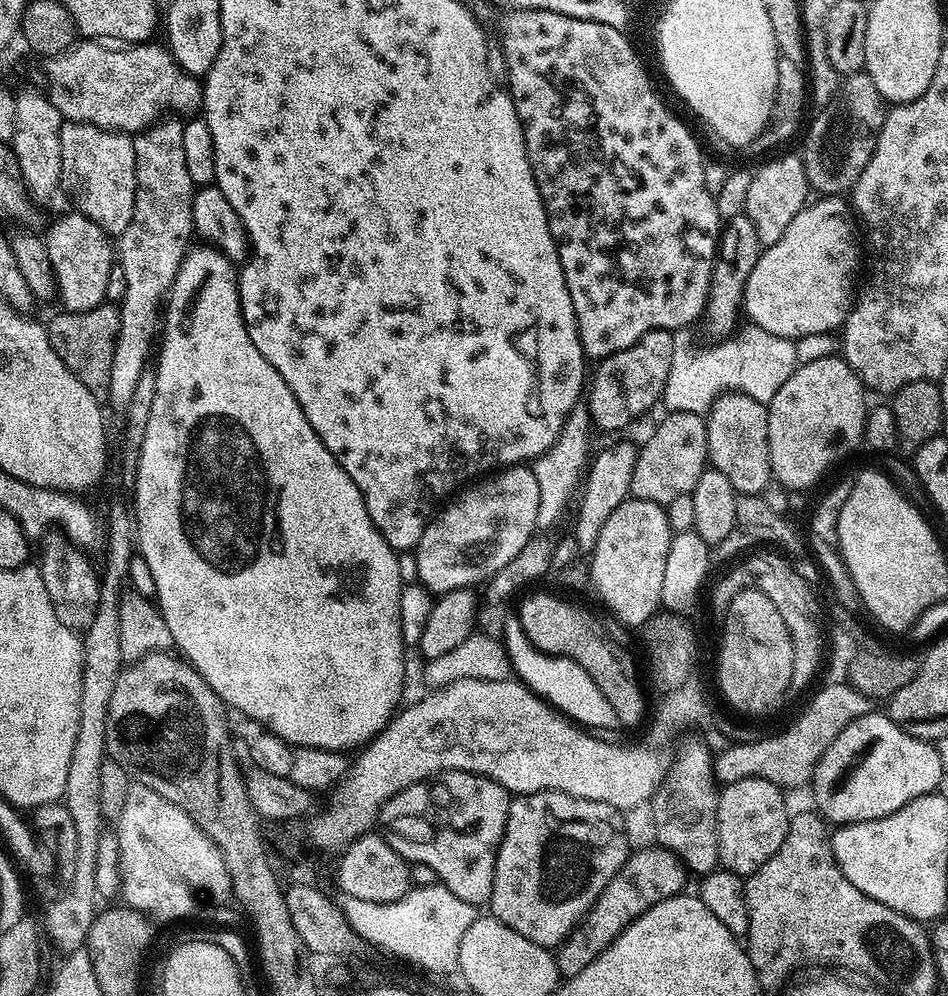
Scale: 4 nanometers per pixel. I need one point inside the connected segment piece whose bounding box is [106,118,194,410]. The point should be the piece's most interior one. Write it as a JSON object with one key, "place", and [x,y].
{"place":[151,250]}

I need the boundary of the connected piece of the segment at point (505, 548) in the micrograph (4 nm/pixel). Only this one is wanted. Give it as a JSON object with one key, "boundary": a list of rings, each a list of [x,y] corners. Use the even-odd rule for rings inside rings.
{"boundary":[[[505,467],[503,470],[497,471],[491,478],[481,479],[464,491],[461,491],[443,509],[444,513],[441,511],[439,514],[433,515],[422,534],[420,543],[414,549],[414,554],[418,556],[417,574],[438,594],[453,592],[455,588],[472,588],[477,586],[476,584],[483,585],[489,577],[502,570],[526,546],[527,540],[534,535],[538,528],[540,495],[538,494],[538,478],[531,467]]]}

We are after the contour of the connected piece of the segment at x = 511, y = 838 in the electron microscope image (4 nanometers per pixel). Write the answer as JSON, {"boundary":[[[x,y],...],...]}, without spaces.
{"boundary":[[[535,792],[529,796],[516,796],[508,805],[504,840],[496,851],[491,915],[510,926],[510,930],[518,930],[522,938],[530,938],[530,942],[538,942],[538,946],[549,950],[559,949],[628,860],[630,847],[628,832],[624,829],[624,816],[621,809],[606,802],[578,798],[565,792]]]}

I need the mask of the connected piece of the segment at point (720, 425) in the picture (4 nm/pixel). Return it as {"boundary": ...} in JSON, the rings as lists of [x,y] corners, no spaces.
{"boundary":[[[725,392],[713,402],[706,423],[711,467],[730,478],[730,486],[734,486],[737,494],[763,493],[774,480],[768,445],[768,409],[765,404],[744,392]]]}

